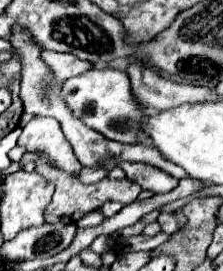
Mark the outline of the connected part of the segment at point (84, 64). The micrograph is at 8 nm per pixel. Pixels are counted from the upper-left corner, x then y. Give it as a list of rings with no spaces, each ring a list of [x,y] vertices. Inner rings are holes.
[[[44,51],[42,59],[52,67],[58,81],[66,81],[74,75],[82,75],[90,71],[94,65],[88,61],[80,61],[76,55],[70,53],[56,53],[56,51]]]

